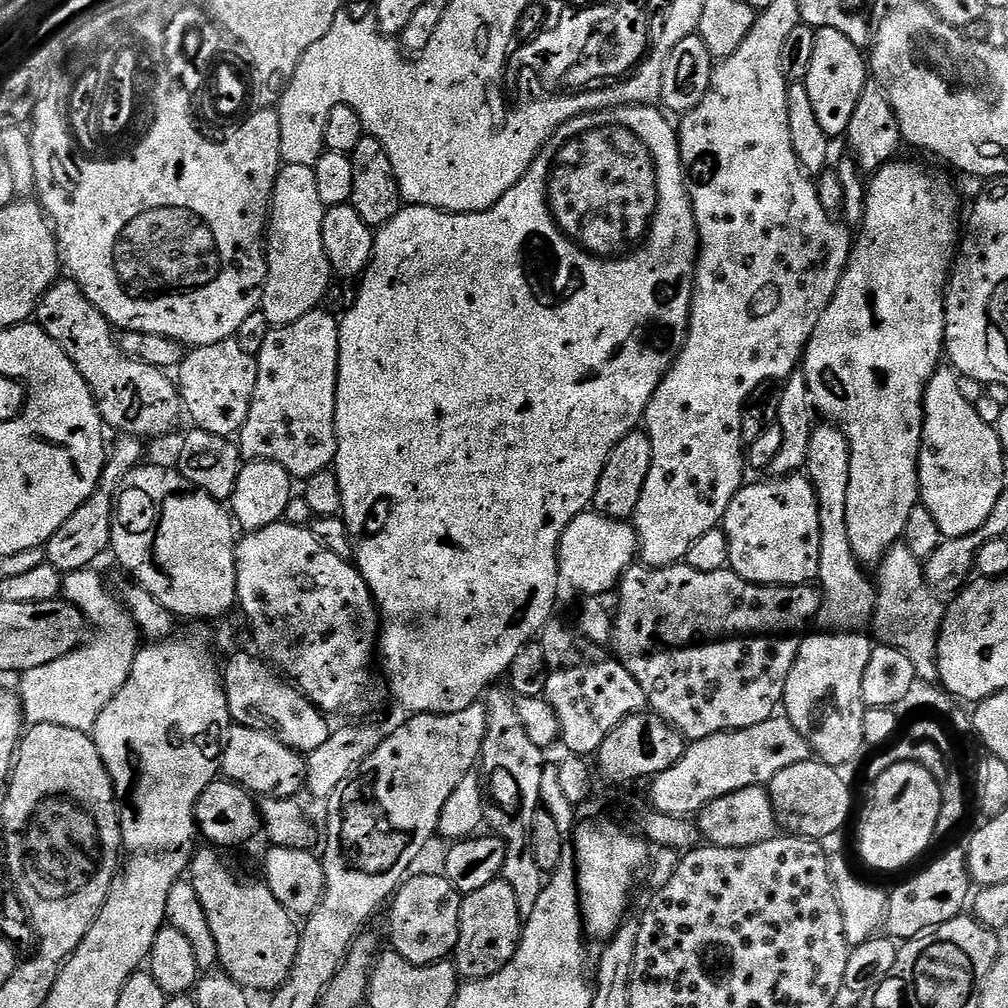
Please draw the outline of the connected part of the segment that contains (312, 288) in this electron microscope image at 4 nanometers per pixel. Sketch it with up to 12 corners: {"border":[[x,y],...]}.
{"border":[[284,164],[259,311],[279,326],[334,280],[315,168]]}

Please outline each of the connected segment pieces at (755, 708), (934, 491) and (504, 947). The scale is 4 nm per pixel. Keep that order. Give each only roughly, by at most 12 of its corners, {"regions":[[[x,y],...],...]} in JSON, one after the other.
{"regions":[[[637,562],[614,655],[685,741],[777,715],[821,593]],[[941,366],[924,392],[920,498],[972,536],[1006,491],[993,425]],[[503,878],[460,902],[454,953],[465,981],[498,974],[520,945]]]}

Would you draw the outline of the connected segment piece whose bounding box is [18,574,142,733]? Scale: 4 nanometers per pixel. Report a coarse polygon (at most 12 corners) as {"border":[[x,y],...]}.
{"border":[[79,577],[96,627],[19,677],[29,725],[91,733],[142,644],[119,595]]}

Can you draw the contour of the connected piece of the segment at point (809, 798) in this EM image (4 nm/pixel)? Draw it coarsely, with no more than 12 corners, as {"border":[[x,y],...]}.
{"border":[[786,766],[767,785],[779,827],[837,835],[852,812],[839,767]]}

